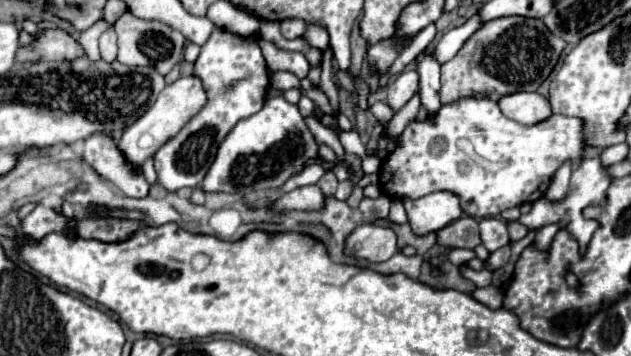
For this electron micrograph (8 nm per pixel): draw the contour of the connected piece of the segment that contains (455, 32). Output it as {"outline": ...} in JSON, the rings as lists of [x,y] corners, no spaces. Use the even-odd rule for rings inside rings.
{"outline":[[[472,16],[462,26],[456,26],[450,32],[446,32],[442,36],[442,40],[436,44],[436,58],[440,60],[440,64],[448,62],[478,28],[480,28],[480,20],[476,20],[476,16]]]}

